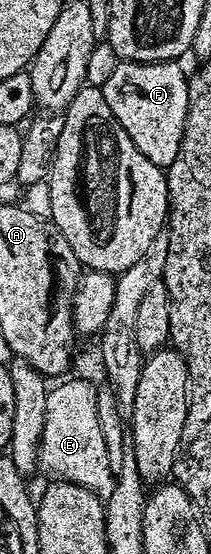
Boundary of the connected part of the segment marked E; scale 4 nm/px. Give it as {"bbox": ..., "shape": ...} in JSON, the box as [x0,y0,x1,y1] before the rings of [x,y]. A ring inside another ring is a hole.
{"bbox":[39,380,116,502],"shape":[[[66,380],[47,393],[39,468],[52,472],[52,477],[85,486],[105,502],[113,494],[116,475],[109,468],[109,453],[98,421],[97,388],[87,380]]]}

